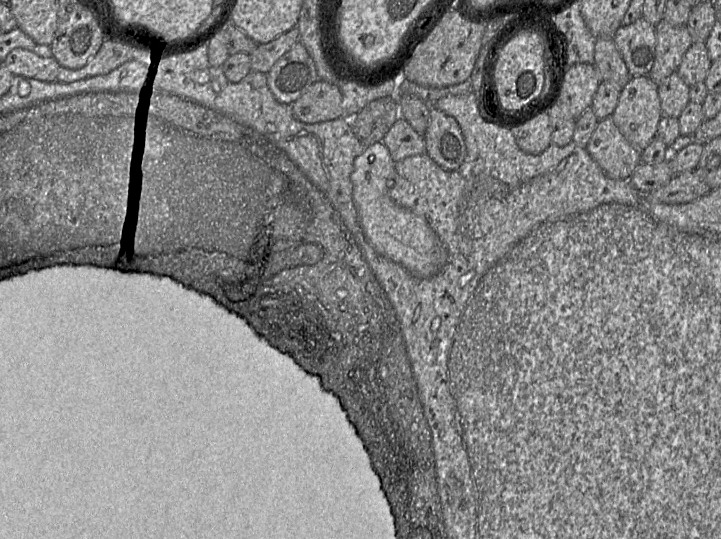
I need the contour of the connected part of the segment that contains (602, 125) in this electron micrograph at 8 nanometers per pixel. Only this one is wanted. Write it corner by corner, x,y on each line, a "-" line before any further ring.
612,115
598,121
586,149
612,179
629,180
641,163
641,152
622,135

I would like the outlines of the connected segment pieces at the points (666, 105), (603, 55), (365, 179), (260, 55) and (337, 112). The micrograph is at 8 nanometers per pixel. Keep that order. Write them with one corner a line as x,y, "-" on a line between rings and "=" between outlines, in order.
677,72
671,74
662,83
658,84
662,116
679,118
690,102
689,91
690,86
=
597,38
594,50
594,65
601,81
618,85
621,89
630,81
629,70
613,38
=
375,142
354,160
351,174
353,186
353,200
358,212
359,220
367,241
377,253
400,264
408,272
418,278
430,278
436,275
446,264
448,254
445,246
435,231
421,216
397,205
390,197
389,190
395,179
395,162
383,142
=
295,26
265,44
258,44
250,54
251,68
262,73
268,73
276,61
282,57
291,46
299,40
299,31
=
322,79
313,82
292,104
295,118
316,123
343,116
342,94
335,84

